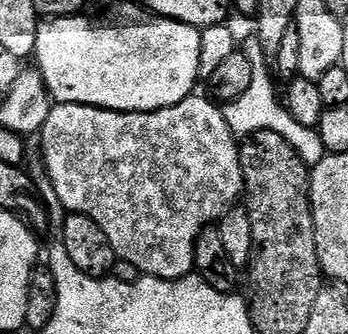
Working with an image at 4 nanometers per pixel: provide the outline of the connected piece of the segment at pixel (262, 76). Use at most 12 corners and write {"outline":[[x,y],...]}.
{"outline":[[264,48],[253,62],[246,95],[223,106],[232,134],[274,131],[311,167],[326,150],[319,132],[302,127],[284,105]]}

